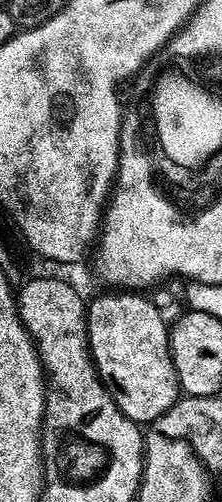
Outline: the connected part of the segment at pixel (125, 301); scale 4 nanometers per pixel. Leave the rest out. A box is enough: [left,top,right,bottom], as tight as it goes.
[85,291,179,423]

